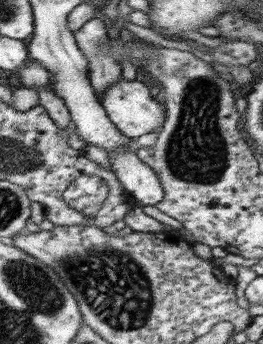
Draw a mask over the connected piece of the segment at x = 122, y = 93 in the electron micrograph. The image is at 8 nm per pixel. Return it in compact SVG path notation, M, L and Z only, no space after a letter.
M119 76L102 92L100 103L104 114L117 127L117 130L131 140L142 134L153 132L155 128L161 126L164 119L163 104L159 104L155 98L150 97L149 89L136 79L126 80Z

